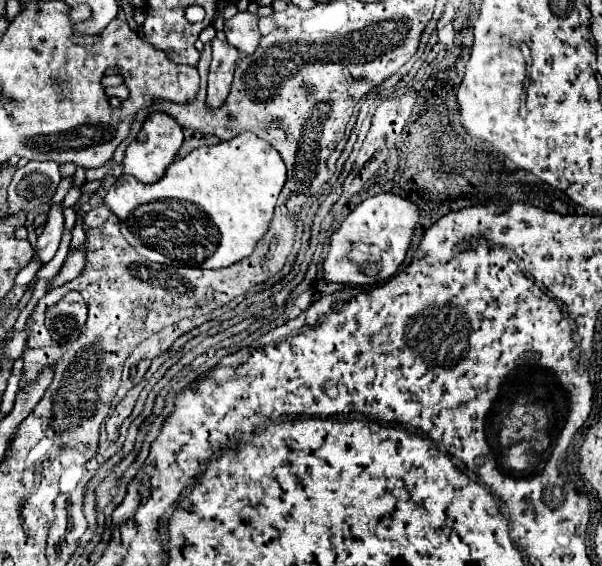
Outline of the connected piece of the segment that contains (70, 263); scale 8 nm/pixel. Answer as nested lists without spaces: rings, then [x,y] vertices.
[[[82,245],[82,247],[76,249],[74,253],[68,253],[68,257],[66,257],[62,269],[60,269],[60,273],[52,279],[50,289],[52,289],[52,287],[60,287],[60,285],[64,285],[66,281],[78,277],[80,271],[84,269],[84,265],[86,265],[86,257],[84,257],[84,245]]]

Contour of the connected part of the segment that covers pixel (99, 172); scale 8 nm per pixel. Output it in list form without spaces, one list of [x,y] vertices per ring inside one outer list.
[[[108,160],[103,166],[96,169],[89,169],[86,171],[86,181],[102,180],[105,176],[111,173],[111,166],[113,160]]]

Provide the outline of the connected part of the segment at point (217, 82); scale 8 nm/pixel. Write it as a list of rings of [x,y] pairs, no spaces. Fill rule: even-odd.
[[[214,37],[210,45],[212,45],[212,65],[208,73],[208,99],[206,101],[214,109],[214,107],[220,107],[224,99],[228,97],[234,69],[240,59],[240,51],[220,41],[218,37]]]

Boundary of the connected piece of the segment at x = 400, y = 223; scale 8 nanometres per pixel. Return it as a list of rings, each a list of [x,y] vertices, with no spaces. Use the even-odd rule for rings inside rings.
[[[380,193],[364,199],[350,215],[340,223],[340,227],[330,235],[328,253],[324,257],[324,279],[330,283],[346,283],[346,285],[376,285],[380,281],[388,281],[404,261],[408,245],[412,241],[412,231],[418,223],[418,207],[412,201],[406,201],[392,193]]]

